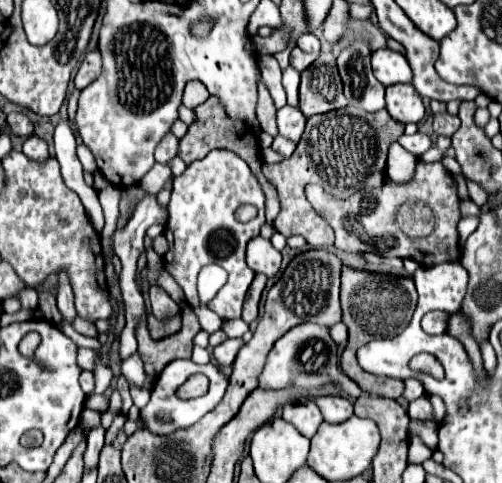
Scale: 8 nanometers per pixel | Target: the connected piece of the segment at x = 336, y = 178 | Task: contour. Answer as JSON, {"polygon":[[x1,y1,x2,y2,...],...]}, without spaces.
{"polygon":[[348,105,338,111,312,115,306,123,306,131,300,143,296,145,292,157,274,165,268,163,262,165,262,173,276,187,280,197,280,213,274,219,276,231,280,231,284,237,302,235,310,247,316,245,314,249,332,249,334,243,320,241,320,235,316,233,318,227,314,227,312,207,304,199,304,185,318,183,334,199,346,199,352,195,352,191,358,191,362,187,382,187,384,165,364,165,364,163,386,163,388,147,394,141,398,141,402,133,404,125,396,123,386,109,378,113,364,113,362,109]]}

